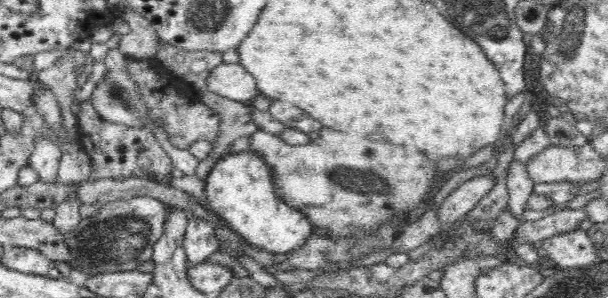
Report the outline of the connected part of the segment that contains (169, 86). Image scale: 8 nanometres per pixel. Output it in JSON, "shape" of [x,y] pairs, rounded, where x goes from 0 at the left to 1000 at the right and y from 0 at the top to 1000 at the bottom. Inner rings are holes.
{"shape":[[[209,188],[209,221],[212,248],[222,268],[235,342],[242,349],[242,399],[235,426],[250,440],[265,403],[271,430],[278,473],[288,493],[296,500],[313,500],[313,487],[324,473],[344,473],[350,480],[360,453],[362,386],[349,362],[340,359],[337,346],[319,312],[317,289],[311,279],[288,262],[262,201],[255,191],[248,198],[224,198]]]}

